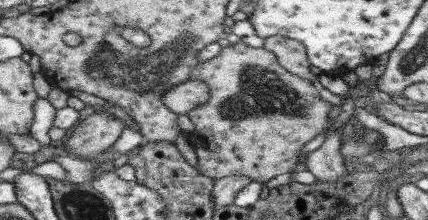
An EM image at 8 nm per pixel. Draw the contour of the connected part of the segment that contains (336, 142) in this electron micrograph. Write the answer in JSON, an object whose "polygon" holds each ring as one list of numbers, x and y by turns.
{"polygon":[[341,125,338,132,328,132,321,146,309,152,302,160,301,168,309,171,316,180,337,181,340,177,350,173,346,170,345,157,341,151,340,129]]}

